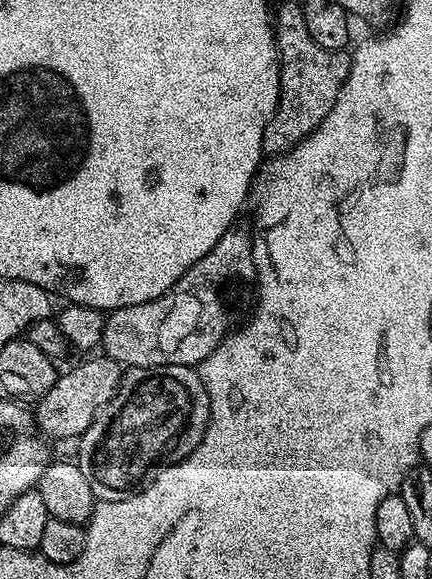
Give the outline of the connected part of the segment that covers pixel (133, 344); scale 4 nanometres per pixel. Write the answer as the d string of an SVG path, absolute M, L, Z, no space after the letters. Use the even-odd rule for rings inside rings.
M241 226L234 227L209 251L167 294L151 302L139 302L139 306L114 308L105 317L105 329L101 335L100 347L104 355L116 364L130 368L158 368L159 366L179 366L188 364L200 366L205 359L224 342L231 331L229 312L241 308L245 299L252 297L257 283L257 267L253 257L253 236L245 233Z

